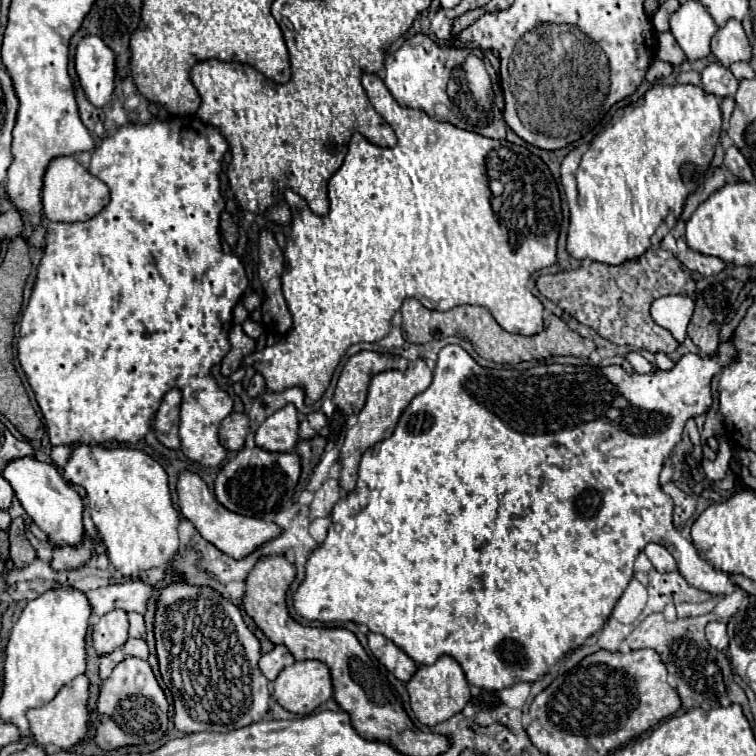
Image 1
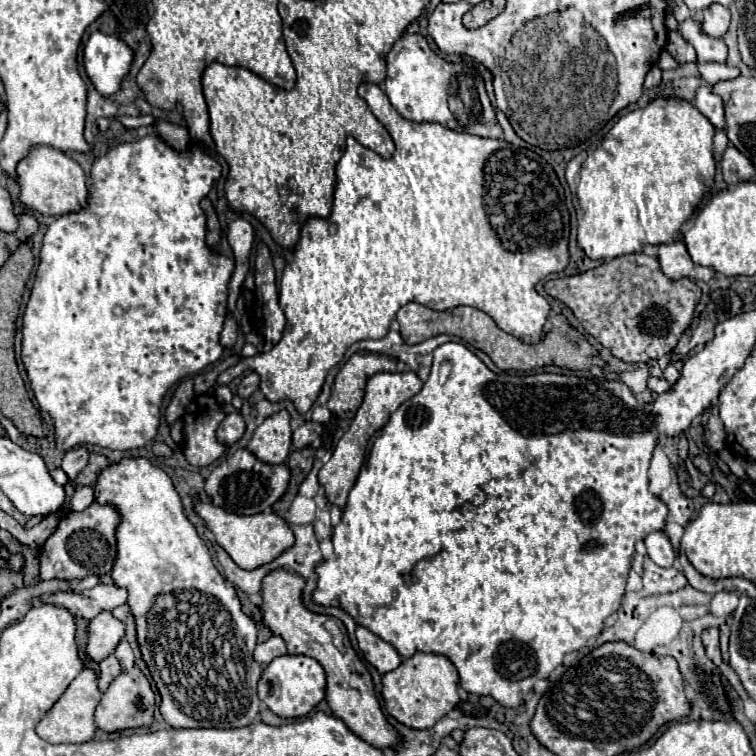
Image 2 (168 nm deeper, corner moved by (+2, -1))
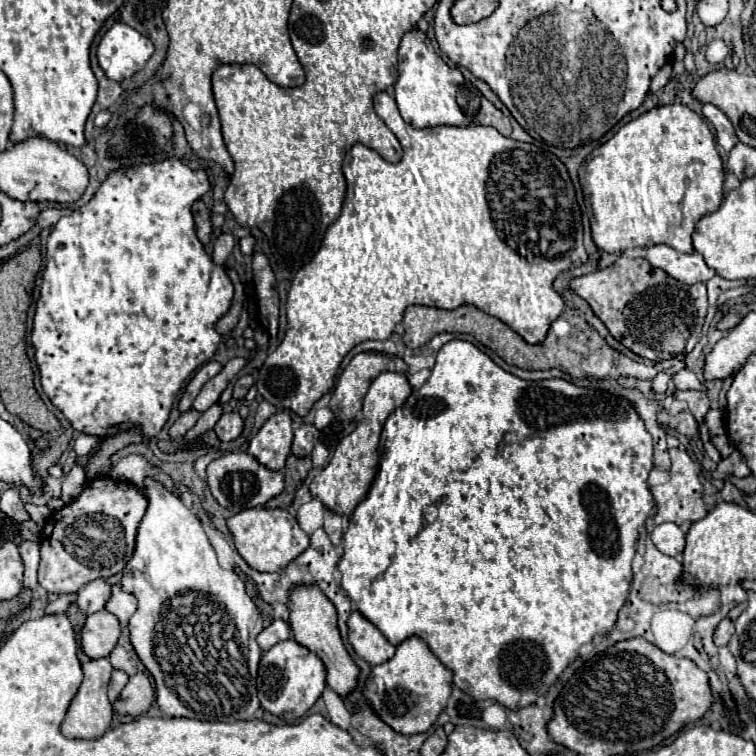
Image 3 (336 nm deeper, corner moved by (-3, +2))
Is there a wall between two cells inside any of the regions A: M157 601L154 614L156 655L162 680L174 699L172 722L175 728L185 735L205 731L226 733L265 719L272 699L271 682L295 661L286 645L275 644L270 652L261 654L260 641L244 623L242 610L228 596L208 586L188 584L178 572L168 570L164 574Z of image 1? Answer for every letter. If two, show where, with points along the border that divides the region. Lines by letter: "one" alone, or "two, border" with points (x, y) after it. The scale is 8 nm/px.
A: two, border (261, 654), (258, 660), (258, 667), (270, 682)

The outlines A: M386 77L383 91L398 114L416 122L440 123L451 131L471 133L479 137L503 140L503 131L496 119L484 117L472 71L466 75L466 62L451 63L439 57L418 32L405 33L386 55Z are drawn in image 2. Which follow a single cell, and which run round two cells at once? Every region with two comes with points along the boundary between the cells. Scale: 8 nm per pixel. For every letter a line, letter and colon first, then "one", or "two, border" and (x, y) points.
A: one

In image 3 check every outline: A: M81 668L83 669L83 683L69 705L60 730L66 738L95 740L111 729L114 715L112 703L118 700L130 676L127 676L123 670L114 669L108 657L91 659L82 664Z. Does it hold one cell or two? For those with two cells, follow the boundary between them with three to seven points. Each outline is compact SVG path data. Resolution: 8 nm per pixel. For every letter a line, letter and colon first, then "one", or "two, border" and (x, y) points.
A: two, border (114, 669), (110, 675), (107, 687), (107, 697), (112, 702)

